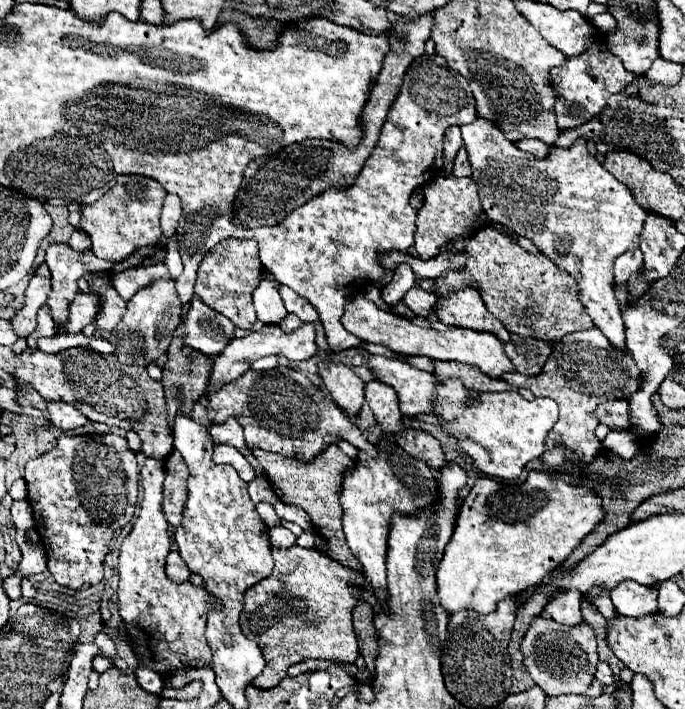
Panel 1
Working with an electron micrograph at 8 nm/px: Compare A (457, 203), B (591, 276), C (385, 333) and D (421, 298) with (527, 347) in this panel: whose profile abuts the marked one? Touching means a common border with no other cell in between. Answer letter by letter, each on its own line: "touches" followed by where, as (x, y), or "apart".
A: apart
B: apart
C: touches (508, 357)
D: apart

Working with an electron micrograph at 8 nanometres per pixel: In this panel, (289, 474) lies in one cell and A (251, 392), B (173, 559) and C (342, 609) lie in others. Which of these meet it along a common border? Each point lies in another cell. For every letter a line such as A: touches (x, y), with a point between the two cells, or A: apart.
A: touches (293, 457)
B: apart
C: touches (340, 563)

